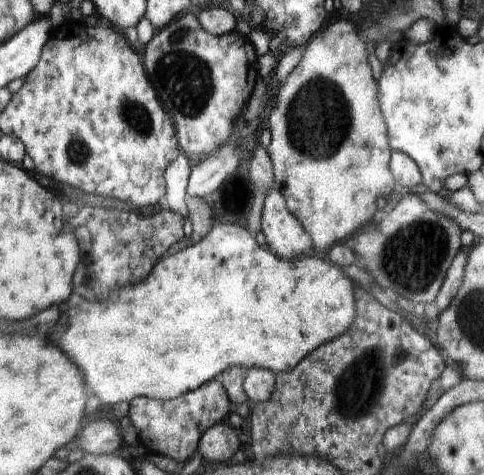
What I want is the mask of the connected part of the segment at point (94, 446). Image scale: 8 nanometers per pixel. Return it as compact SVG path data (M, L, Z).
M110 417L99 418L92 423L84 422L76 439L79 448L84 449L86 454L113 455L124 444L120 430Z

